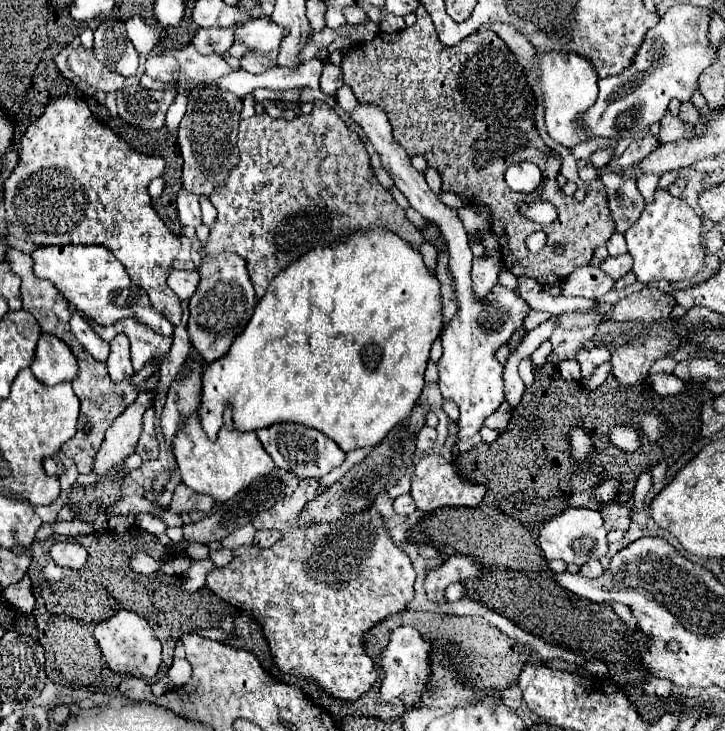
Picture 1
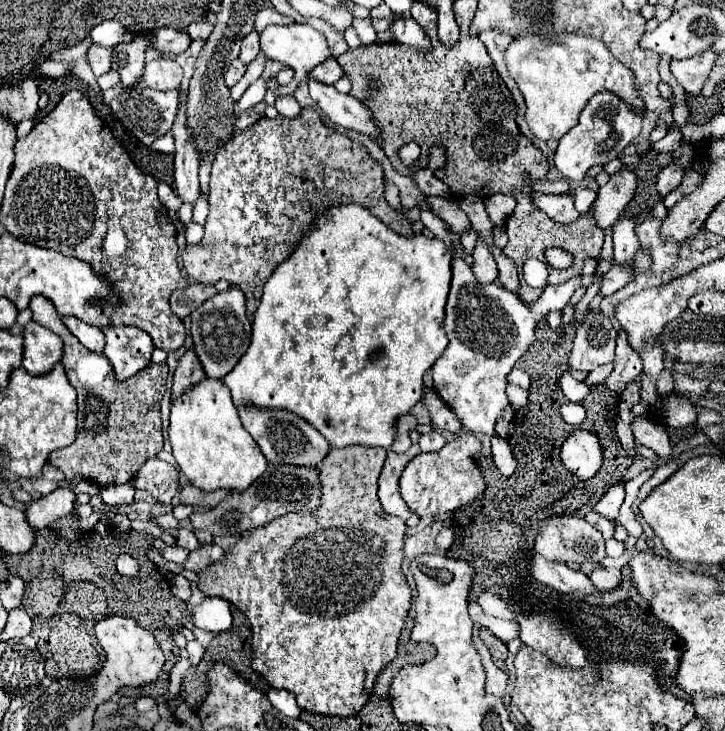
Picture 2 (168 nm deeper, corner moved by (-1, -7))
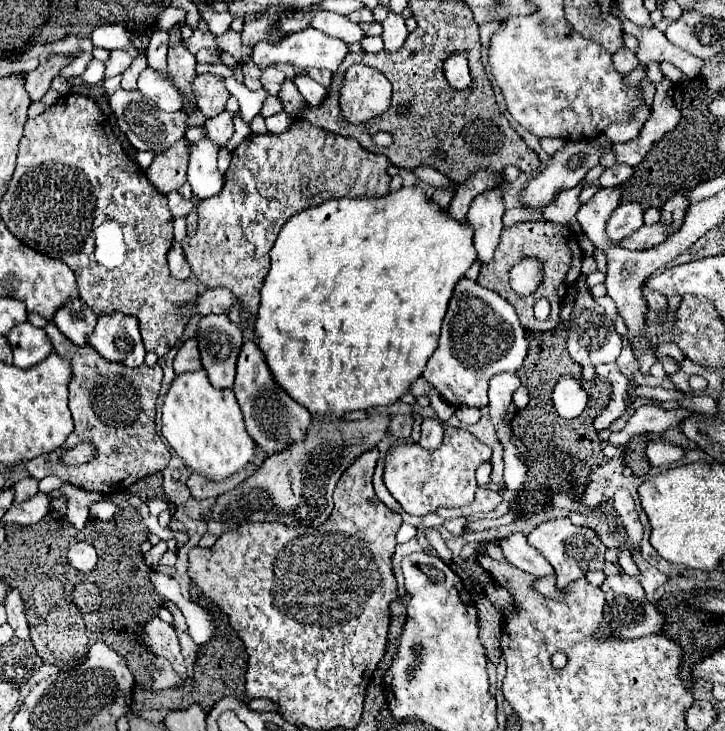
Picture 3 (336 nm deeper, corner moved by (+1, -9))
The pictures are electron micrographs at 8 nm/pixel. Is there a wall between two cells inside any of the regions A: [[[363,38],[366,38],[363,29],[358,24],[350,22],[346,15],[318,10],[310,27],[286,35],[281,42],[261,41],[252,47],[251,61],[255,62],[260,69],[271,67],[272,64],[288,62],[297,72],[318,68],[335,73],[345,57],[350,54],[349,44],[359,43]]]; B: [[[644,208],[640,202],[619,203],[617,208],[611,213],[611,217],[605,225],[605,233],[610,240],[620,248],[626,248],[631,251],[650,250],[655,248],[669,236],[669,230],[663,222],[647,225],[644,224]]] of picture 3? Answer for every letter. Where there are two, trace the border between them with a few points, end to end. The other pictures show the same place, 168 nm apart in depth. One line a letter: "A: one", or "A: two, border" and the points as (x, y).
A: two, border (311, 25), (328, 35), (333, 35), (349, 43)
B: two, border (643, 225), (625, 236), (617, 244)

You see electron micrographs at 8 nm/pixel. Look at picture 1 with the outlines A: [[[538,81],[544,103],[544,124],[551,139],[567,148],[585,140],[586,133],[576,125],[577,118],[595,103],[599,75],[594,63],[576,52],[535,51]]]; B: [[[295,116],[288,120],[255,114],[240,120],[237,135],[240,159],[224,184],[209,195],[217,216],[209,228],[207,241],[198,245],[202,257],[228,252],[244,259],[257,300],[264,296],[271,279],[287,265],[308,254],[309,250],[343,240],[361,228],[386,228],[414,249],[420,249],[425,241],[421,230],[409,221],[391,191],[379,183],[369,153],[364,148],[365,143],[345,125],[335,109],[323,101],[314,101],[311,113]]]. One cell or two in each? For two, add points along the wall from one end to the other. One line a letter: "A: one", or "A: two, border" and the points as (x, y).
A: one
B: one

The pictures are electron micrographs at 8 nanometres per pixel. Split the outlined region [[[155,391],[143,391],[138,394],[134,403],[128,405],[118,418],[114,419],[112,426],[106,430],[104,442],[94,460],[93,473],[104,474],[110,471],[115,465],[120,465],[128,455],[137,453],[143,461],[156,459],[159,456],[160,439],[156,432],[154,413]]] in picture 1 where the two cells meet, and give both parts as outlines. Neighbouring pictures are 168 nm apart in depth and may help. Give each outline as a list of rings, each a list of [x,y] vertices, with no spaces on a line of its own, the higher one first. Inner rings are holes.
[[[143,391],[134,403],[128,405],[112,426],[106,430],[104,442],[94,460],[93,473],[104,474],[115,465],[120,465],[135,447],[142,430],[142,419],[148,407],[153,406],[155,391]]]
[[[150,406],[144,412],[140,438],[135,447],[135,452],[143,461],[156,459],[159,456],[160,439],[156,432],[154,413],[155,408]]]

